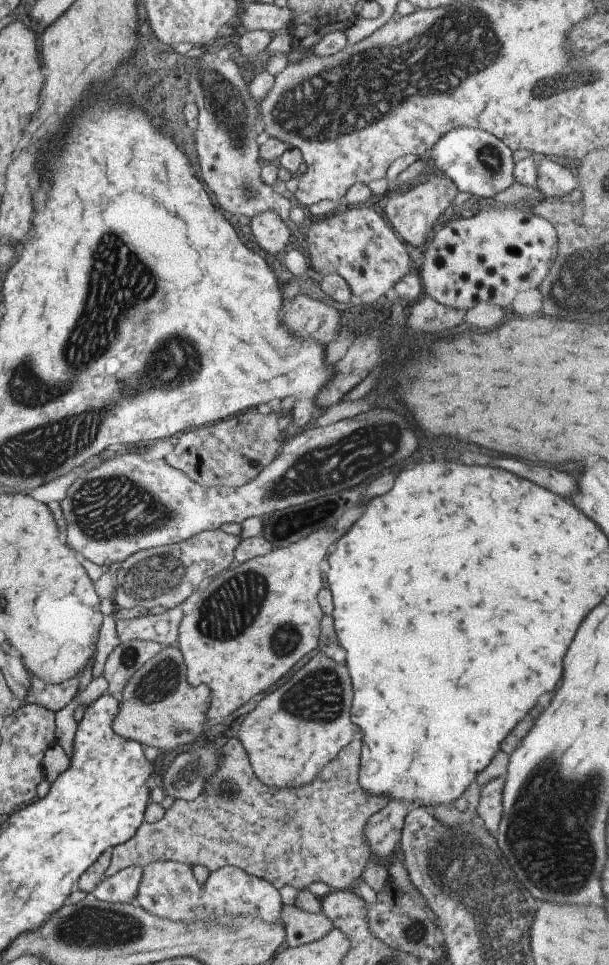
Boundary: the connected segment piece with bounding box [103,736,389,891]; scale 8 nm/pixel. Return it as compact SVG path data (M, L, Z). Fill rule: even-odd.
M361 736L353 737L332 761L329 761L309 784L293 790L267 788L253 774L247 753L240 740L230 738L220 750L220 761L195 799L177 799L164 810L163 816L154 823L142 822L133 836L123 844L113 847L103 878L110 877L129 865L141 868L155 861L173 861L186 865L201 865L213 874L224 866L237 867L247 874L270 882L277 890L282 886L302 889L311 882L323 882L330 891L353 889L361 878L369 860L370 850L362 832L366 820L381 810L389 800L381 795L368 795L358 784Z

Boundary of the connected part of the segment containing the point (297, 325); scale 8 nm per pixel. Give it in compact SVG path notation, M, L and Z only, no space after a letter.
M297 296L281 320L295 336L319 344L329 344L339 332L339 316L335 309L307 296Z

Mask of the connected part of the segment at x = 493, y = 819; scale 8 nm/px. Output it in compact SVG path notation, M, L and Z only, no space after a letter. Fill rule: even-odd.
M497 778L490 780L480 790L476 815L489 832L496 831L500 820L501 788L503 788L503 778Z

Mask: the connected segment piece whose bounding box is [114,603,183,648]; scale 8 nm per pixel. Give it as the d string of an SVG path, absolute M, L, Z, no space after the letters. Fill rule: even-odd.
M175 605L159 615L141 615L130 619L114 619L120 642L151 641L163 647L176 646L181 605Z

